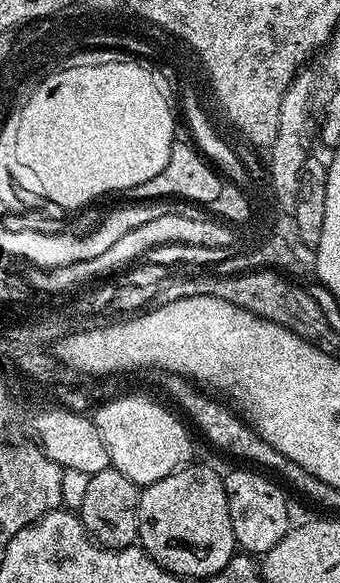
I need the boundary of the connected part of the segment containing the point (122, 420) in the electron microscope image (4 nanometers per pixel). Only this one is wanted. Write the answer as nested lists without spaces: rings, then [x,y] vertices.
[[[136,394],[128,396],[110,398],[102,406],[97,405],[94,421],[102,444],[106,444],[111,469],[143,488],[185,465],[191,459],[188,457],[192,454],[192,442],[187,428],[166,407]]]

